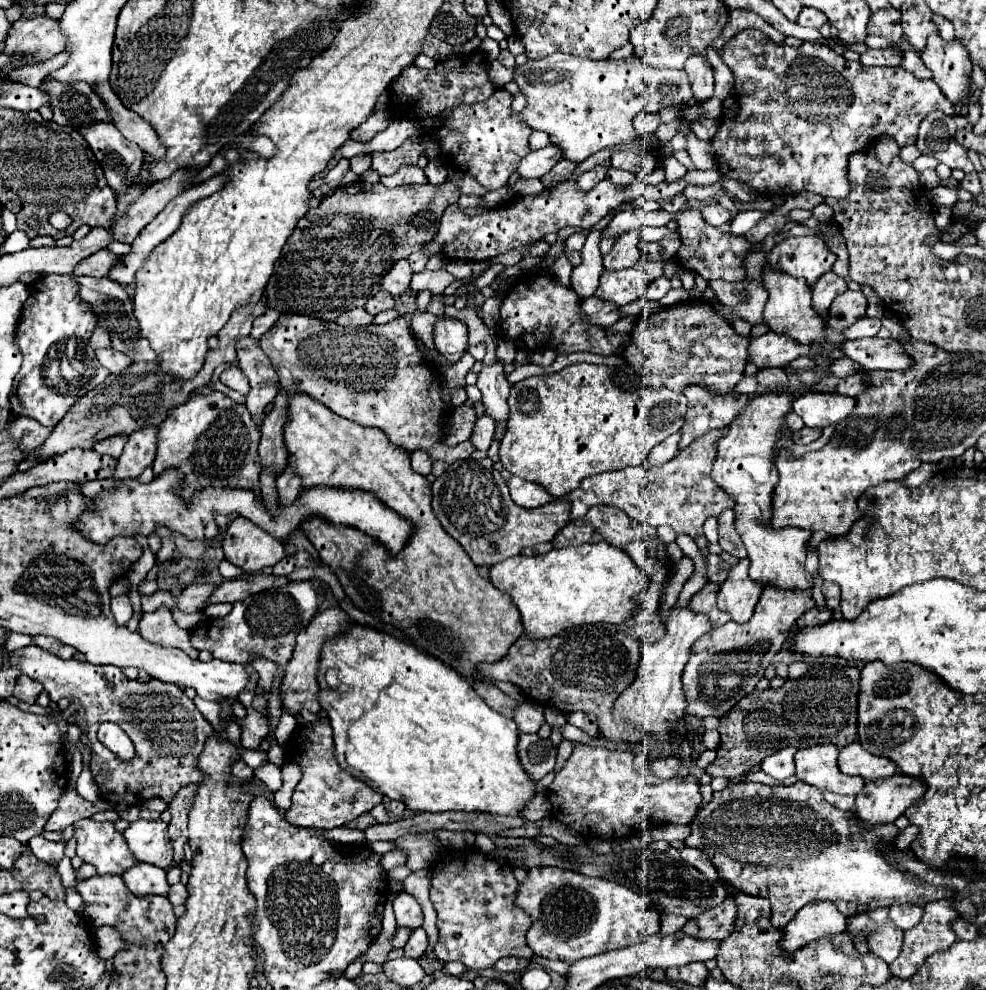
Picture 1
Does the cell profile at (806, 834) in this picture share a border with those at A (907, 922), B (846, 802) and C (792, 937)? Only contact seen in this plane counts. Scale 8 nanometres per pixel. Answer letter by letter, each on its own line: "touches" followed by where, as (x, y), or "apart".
A: touches (906, 904)
B: touches (833, 805)
C: touches (814, 900)

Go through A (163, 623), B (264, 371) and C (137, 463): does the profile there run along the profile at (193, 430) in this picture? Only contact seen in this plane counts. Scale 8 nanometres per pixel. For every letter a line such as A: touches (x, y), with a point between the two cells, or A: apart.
A: apart
B: touches (251, 415)
C: touches (157, 446)

